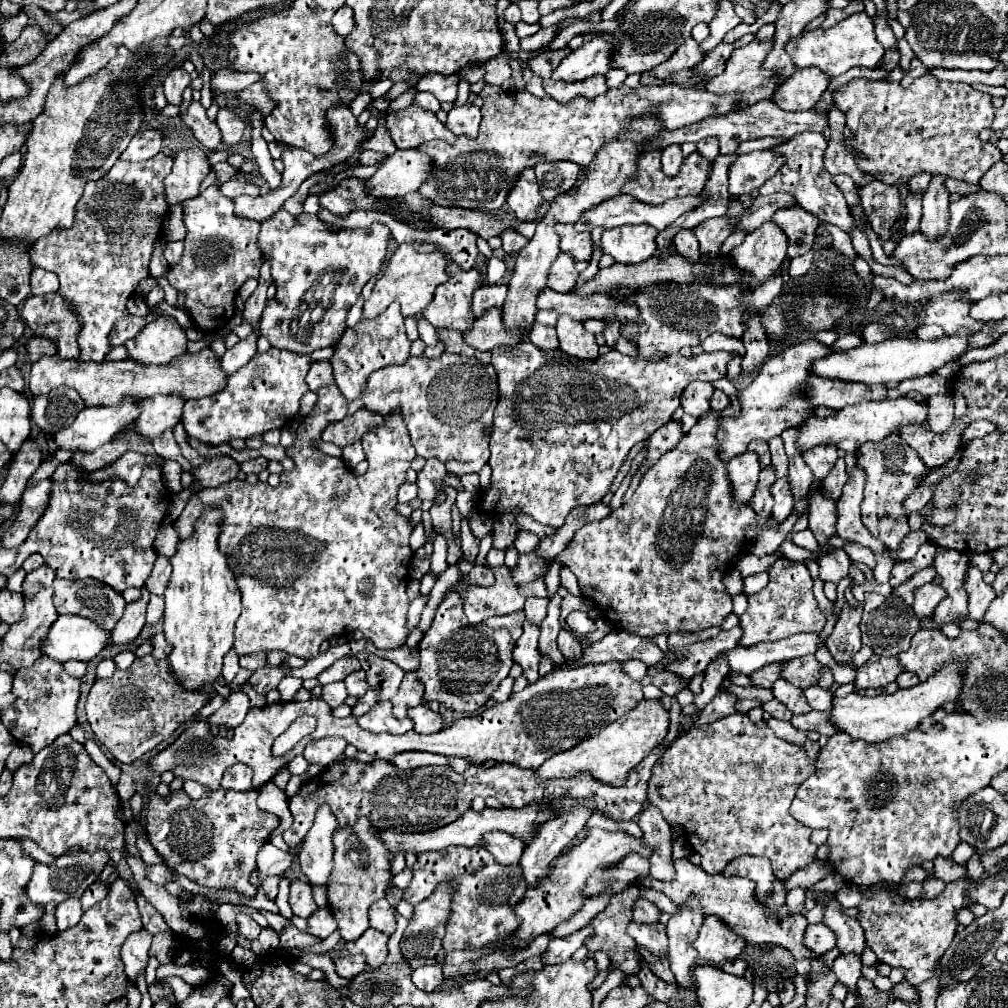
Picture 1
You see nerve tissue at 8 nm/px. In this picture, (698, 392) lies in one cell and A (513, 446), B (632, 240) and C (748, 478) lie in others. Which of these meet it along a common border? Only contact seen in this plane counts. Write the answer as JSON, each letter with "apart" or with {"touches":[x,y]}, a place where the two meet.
{"A":{"touches":[688,384]},"B":"apart","C":"apart"}

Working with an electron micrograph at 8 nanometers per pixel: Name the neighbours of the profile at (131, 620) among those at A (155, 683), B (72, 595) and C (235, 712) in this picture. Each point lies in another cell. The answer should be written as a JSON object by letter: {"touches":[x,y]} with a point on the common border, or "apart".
{"A":"apart","B":{"touches":[120,618]},"C":"apart"}

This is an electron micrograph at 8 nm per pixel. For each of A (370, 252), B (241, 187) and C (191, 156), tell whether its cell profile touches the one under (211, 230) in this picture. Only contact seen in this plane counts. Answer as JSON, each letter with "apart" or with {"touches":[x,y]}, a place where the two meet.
{"A":{"touches":[257,242]},"B":{"touches":[224,194]},"C":{"touches":[192,197]}}

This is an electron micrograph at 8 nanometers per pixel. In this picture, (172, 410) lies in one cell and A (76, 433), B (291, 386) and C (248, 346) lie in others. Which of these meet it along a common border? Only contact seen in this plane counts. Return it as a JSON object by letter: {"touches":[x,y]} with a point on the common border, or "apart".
{"A":{"touches":[138,413]},"B":{"touches":[181,410]},"C":"apart"}

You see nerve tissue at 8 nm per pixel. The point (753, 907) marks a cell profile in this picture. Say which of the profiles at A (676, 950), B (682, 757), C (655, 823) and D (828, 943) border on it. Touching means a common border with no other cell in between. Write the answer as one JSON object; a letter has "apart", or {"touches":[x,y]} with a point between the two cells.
{"A":{"touches":[698,904]},"B":{"touches":[708,871]},"C":{"touches":[664,879]},"D":{"touches":[803,942]}}

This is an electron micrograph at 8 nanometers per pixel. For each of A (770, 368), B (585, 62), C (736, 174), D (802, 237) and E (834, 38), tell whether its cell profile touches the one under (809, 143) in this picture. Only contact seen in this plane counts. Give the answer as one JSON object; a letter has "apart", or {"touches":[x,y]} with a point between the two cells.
{"A":"apart","B":"apart","C":{"touches":[777,170]},"D":{"touches":[809,212]},"E":"apart"}

